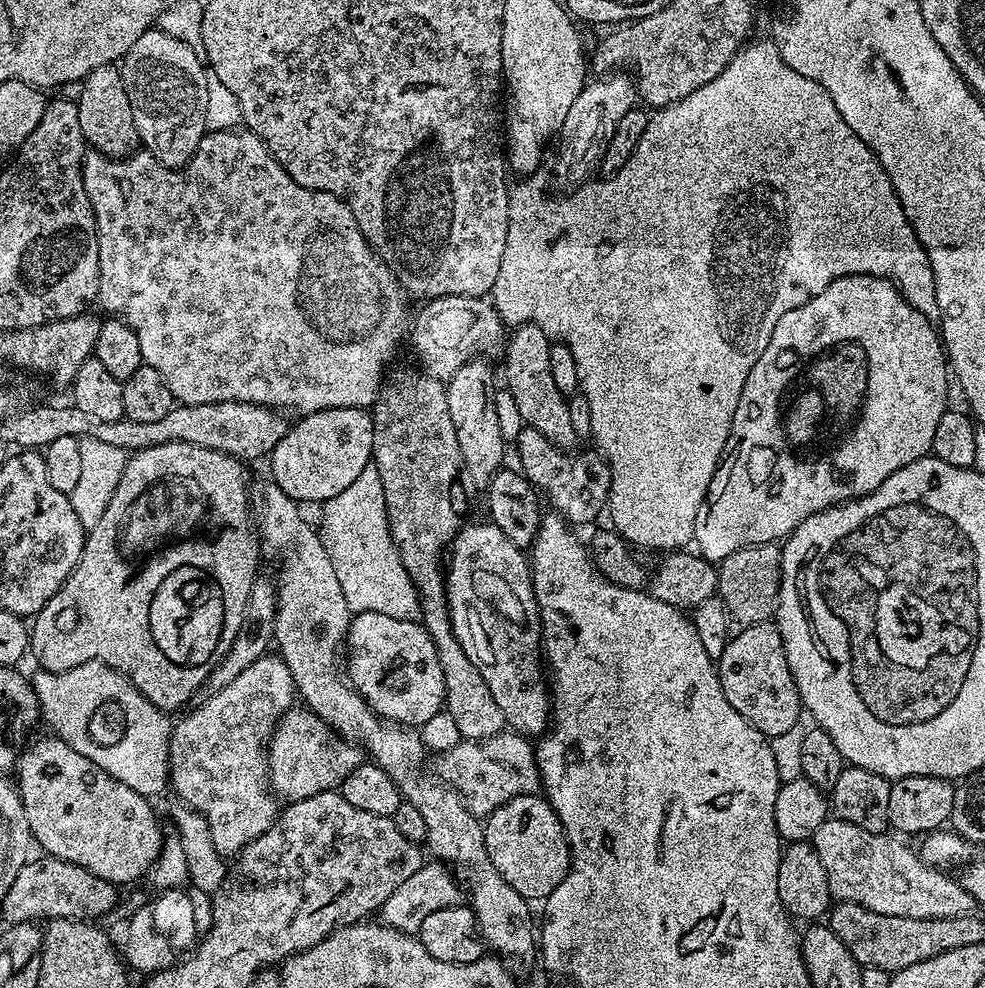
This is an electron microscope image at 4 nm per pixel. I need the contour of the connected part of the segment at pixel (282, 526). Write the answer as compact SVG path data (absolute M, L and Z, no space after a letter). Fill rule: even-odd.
M265 482L261 488L251 489L250 512L263 555L280 559L280 577L274 580L276 621L272 634L275 647L280 647L278 655L290 670L299 699L309 712L330 725L333 732L359 744L379 768L394 778L401 797L426 818L427 851L429 848L436 855L433 857L445 865L457 864L454 870L461 885L472 884L466 888L466 896L472 899L470 907L485 945L509 961L524 960L538 948L532 912L528 909L531 907L529 901L494 870L486 854L481 817L466 810L455 788L449 788L439 778L434 779L431 771L423 772L426 749L419 731L382 720L342 675L342 649L346 644L350 613L342 586L338 586L338 574L334 574L330 563L330 554L326 554L319 531L304 521L300 508L297 501L282 494L274 483Z

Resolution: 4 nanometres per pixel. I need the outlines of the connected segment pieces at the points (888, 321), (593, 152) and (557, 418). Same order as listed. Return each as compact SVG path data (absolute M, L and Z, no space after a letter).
M843 276L830 282L822 294L810 298L801 308L782 314L778 326L774 326L774 334L770 334L770 342L766 342L766 350L762 350L762 358L754 362L754 370L750 370L750 378L746 378L746 386L742 386L742 398L738 398L738 410L734 410L734 422L730 426L724 455L720 457L720 464L708 487L707 501L696 515L694 544L699 555L705 560L719 562L734 554L734 550L746 546L783 541L806 518L810 518L810 514L870 494L878 490L894 470L902 470L902 466L910 466L910 462L929 455L938 418L942 418L949 407L948 380L950 384L950 369L937 325L914 310L914 306L910 306L910 302L906 302L899 290L883 276Z
M604 74L592 79L585 83L578 98L574 98L558 133L560 145L556 148L556 165L552 172L564 190L579 188L593 175L591 172L604 159L610 134L614 134L614 126L618 126L622 114L633 111L638 104L638 89L631 75Z
M517 324L511 329L504 348L504 380L506 390L518 406L527 427L538 430L554 446L565 450L575 449L578 439L574 434L573 424L568 409L569 397L558 390L554 377L550 375L550 350L552 344L548 336L533 324Z

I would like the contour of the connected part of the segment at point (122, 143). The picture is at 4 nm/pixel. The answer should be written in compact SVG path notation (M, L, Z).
M116 64L98 66L84 77L79 85L78 122L82 126L84 143L101 156L123 158L132 155L141 147L138 126L134 126L134 110L130 110L130 98L126 94L124 79Z

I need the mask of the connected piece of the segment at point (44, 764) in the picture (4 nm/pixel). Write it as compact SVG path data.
M47 735L19 753L18 767L15 769L20 779L20 801L26 810L26 822L30 822L33 841L41 844L47 855L74 862L90 870L90 874L117 886L132 884L143 876L145 879L159 858L166 837L164 832L160 833L160 820L152 809L153 801L130 790L130 786L122 786L122 782L106 774L102 766L94 766L90 758L78 754L78 750L71 748L65 740Z

